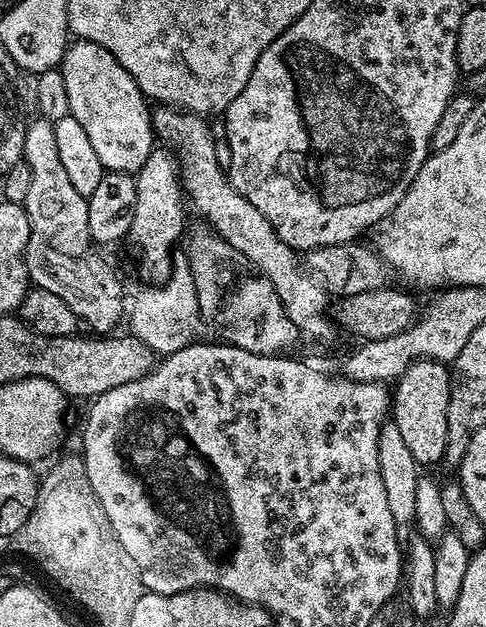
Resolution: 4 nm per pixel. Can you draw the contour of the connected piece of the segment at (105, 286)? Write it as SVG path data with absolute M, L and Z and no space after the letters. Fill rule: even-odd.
M42 117L32 118L25 129L22 162L29 165L33 182L26 201L29 217L29 245L25 262L30 282L41 289L49 289L61 297L73 313L95 333L111 333L125 315L123 283L115 271L99 256L100 248L89 231L87 196L77 193L65 174L53 138L55 124ZM115 327L115 328L114 328Z

